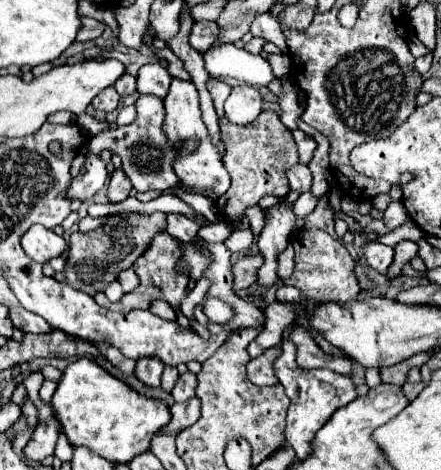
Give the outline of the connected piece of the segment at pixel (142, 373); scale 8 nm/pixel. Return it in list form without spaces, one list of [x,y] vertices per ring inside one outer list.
[[[146,357],[146,359],[136,361],[136,377],[138,377],[144,385],[148,385],[148,387],[152,387],[152,389],[160,387],[162,371],[164,371],[164,365],[160,363],[160,359]]]

